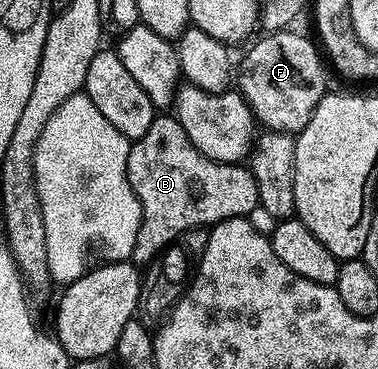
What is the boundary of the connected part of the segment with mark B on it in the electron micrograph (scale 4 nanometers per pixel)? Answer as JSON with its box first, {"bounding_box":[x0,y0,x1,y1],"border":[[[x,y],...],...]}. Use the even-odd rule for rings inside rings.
{"bounding_box":[127,113,259,265],"border":[[[169,113],[158,114],[157,118],[151,121],[151,129],[147,129],[145,136],[130,146],[127,177],[131,181],[131,189],[135,189],[141,199],[141,224],[139,237],[135,237],[132,258],[132,262],[137,265],[149,263],[153,258],[156,260],[166,248],[177,242],[177,238],[184,231],[190,231],[192,227],[208,228],[214,223],[222,223],[225,219],[248,217],[259,206],[255,177],[249,172],[248,166],[216,163],[211,161],[211,157],[199,153],[199,149],[191,145],[187,133],[183,133],[183,125],[179,125],[179,121]]]}

